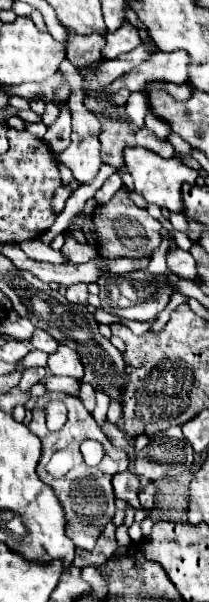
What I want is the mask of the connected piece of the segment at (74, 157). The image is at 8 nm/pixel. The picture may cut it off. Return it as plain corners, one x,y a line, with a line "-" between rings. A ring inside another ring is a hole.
66,61
66,63
62,63
60,71
62,71
64,79
72,85
72,91
74,91
74,93
70,95
70,99
68,99
68,105
70,105
70,111
72,111
72,143
70,143
70,147
68,147
64,153
60,153
60,159
62,159
62,163
74,173
74,177
76,177
80,183
90,183
90,181
96,177
96,173
98,173
98,169
100,169
100,165
102,165
102,159
100,159
100,141
98,141
98,135
100,135
100,131
102,131
102,123
100,123
98,115
92,113
92,111
88,111
88,109
84,107
84,103
82,103
84,95
82,95
82,91
80,91
82,79
80,79
78,69
76,69
70,61

